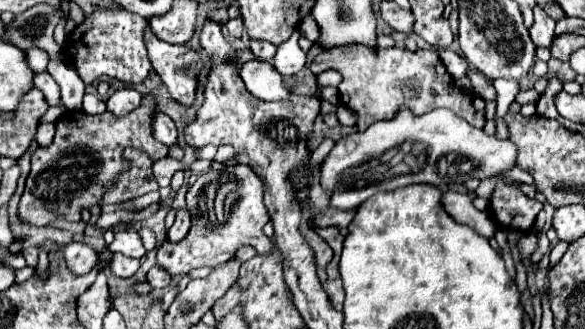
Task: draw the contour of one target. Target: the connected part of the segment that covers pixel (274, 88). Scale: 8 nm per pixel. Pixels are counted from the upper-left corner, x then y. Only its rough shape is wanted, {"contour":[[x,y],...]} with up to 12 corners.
{"contour":[[256,59],[242,63],[246,89],[262,101],[290,99],[282,75]]}

